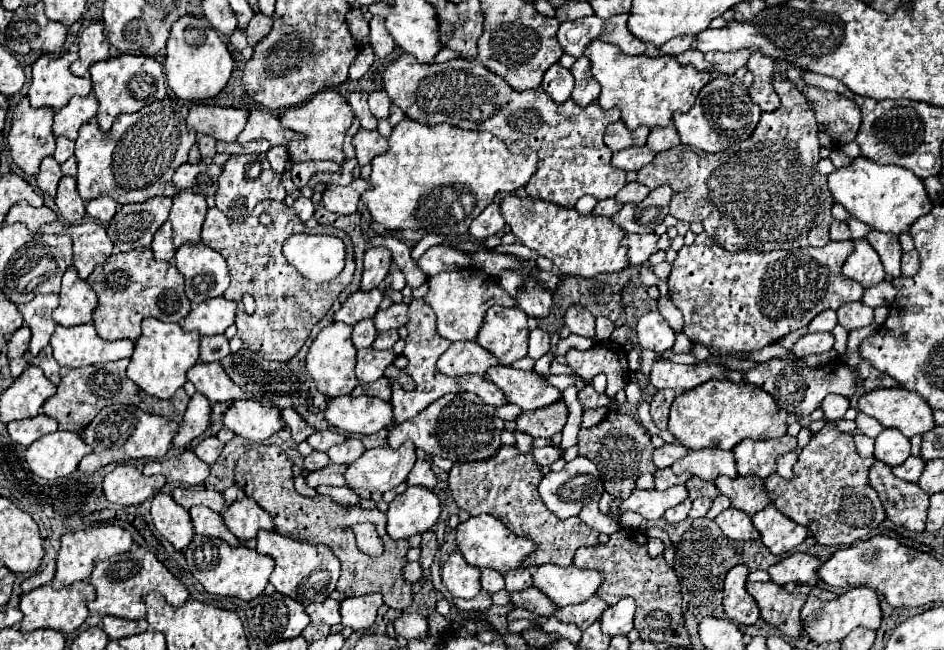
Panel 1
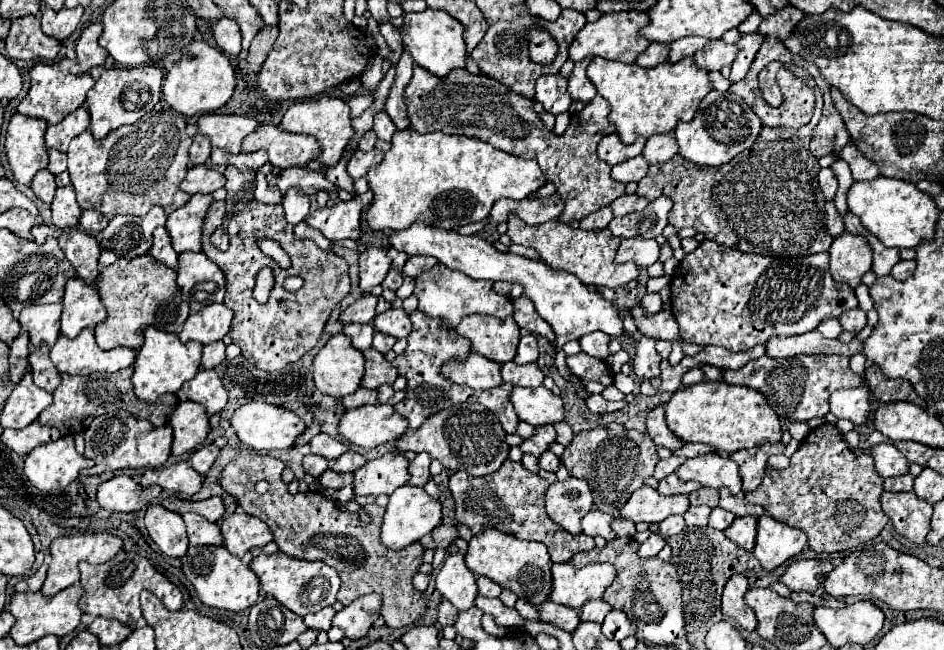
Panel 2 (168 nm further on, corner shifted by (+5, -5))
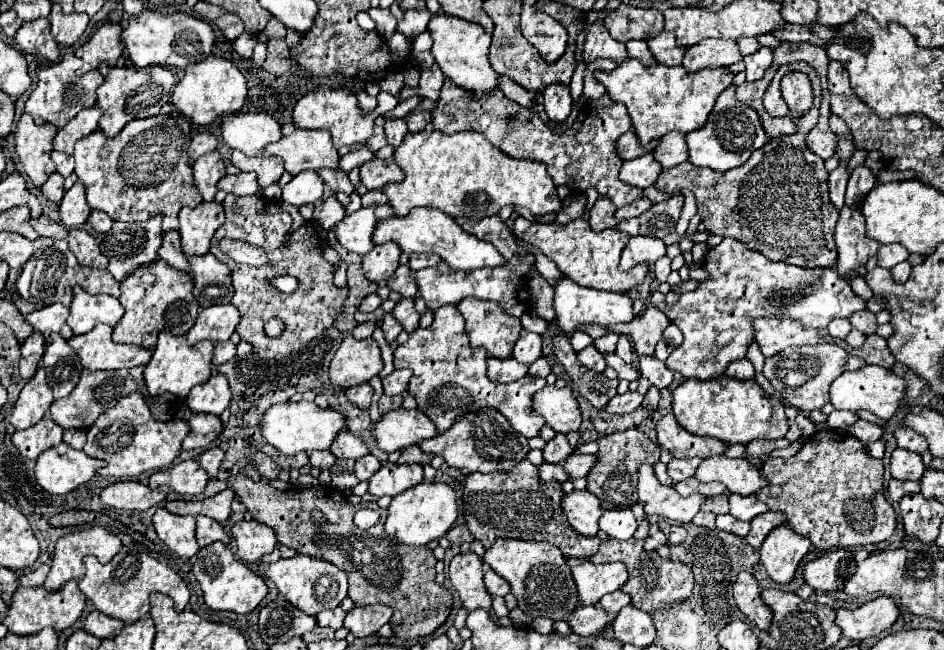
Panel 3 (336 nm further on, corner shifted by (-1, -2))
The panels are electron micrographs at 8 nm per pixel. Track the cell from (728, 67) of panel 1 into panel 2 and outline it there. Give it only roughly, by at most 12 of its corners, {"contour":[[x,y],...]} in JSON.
{"contour":[[710,40],[694,54],[700,68],[722,70],[736,58],[738,48]]}

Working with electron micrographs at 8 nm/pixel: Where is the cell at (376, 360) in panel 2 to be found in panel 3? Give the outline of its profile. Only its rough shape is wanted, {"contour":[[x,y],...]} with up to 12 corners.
{"contour":[[396,369],[382,379],[384,393],[404,393],[410,369]]}

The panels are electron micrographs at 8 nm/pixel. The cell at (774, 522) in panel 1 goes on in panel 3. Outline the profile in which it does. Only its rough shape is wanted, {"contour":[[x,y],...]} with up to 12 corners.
{"contour":[[786,525],[774,527],[760,547],[768,575],[792,581],[812,551],[810,539]]}

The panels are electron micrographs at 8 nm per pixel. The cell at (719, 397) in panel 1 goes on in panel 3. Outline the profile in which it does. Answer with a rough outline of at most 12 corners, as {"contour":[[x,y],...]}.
{"contour":[[686,379],[676,421],[728,445],[778,439],[784,405],[756,381]]}

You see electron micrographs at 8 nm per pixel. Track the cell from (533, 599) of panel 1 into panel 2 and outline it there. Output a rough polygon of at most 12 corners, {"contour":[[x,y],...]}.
{"contour":[[554,602],[540,606],[540,620],[572,634],[580,610]]}

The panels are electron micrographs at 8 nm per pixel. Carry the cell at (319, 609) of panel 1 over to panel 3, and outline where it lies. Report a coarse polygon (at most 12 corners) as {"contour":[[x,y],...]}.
{"contour":[[340,607],[320,611],[318,625],[340,629],[344,613]]}

